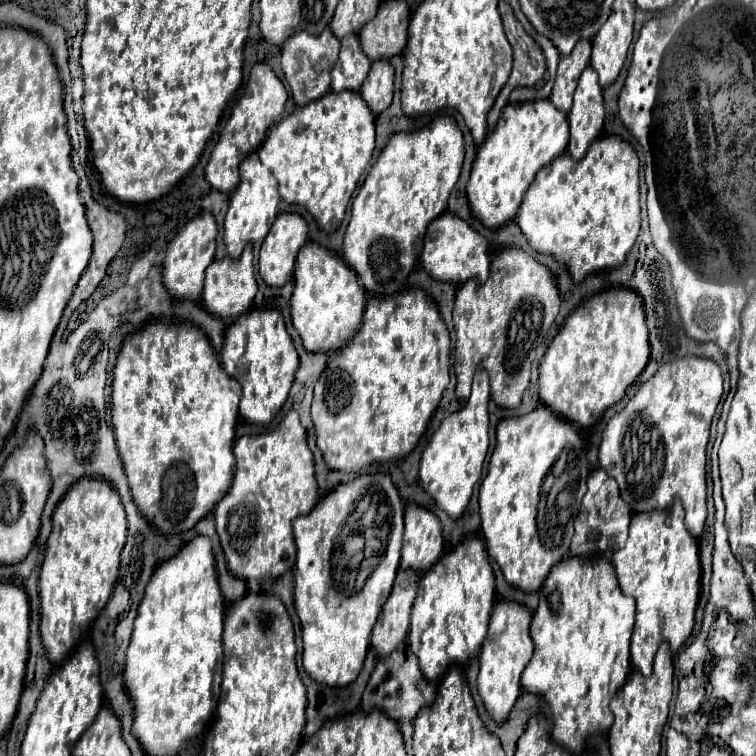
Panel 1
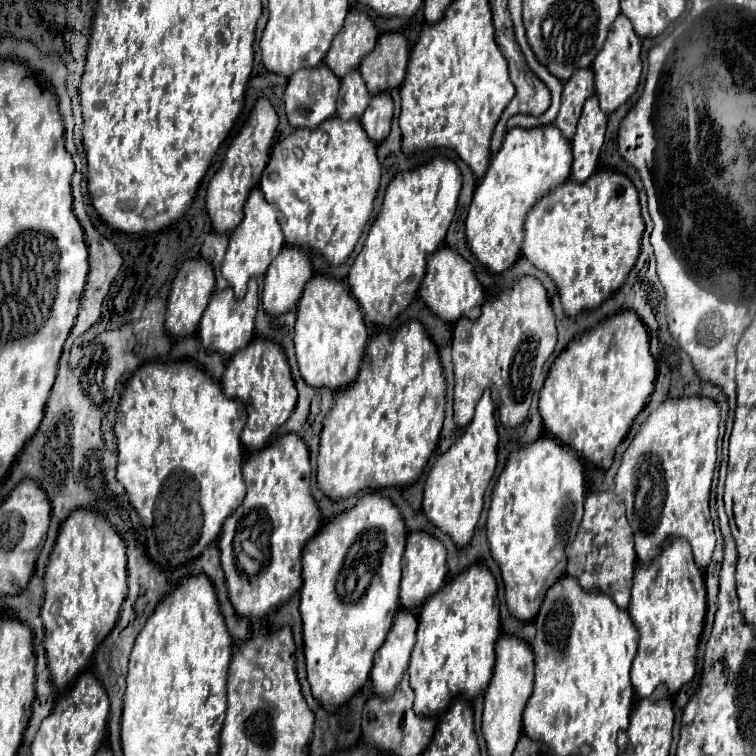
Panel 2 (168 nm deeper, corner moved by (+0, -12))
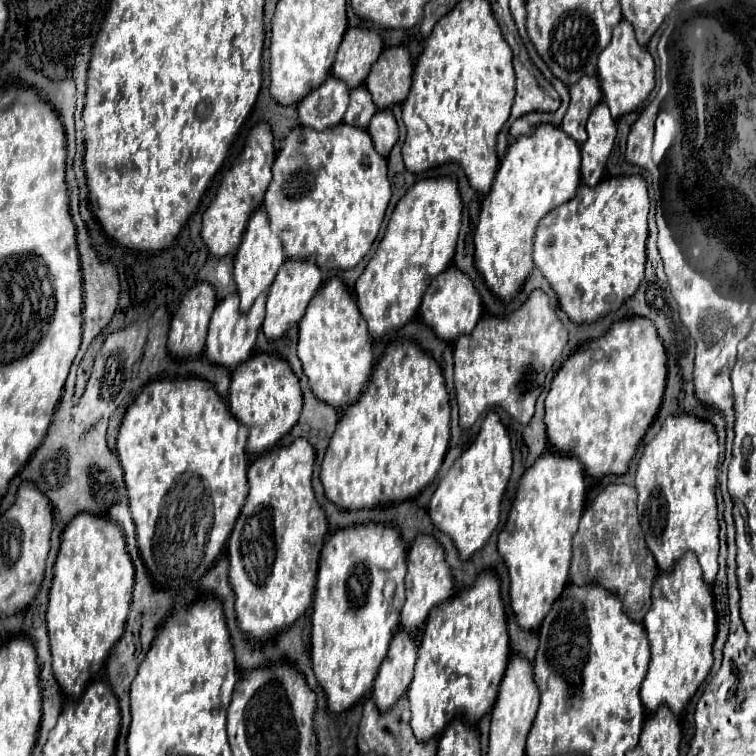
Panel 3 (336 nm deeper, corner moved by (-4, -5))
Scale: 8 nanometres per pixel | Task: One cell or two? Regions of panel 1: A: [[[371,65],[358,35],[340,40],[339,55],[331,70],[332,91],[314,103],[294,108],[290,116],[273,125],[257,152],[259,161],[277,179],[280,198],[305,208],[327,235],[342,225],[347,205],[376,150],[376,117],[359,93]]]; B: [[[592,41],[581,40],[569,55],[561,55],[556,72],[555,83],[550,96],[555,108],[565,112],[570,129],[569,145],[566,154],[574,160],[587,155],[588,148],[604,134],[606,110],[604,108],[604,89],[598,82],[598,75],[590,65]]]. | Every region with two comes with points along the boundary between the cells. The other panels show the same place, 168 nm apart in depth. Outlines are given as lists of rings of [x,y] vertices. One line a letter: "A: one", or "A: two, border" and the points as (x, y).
A: two, border (331, 91), (339, 92), (344, 89), (351, 89), (358, 92)
B: two, border (589, 65), (581, 72), (578, 78), (567, 115)

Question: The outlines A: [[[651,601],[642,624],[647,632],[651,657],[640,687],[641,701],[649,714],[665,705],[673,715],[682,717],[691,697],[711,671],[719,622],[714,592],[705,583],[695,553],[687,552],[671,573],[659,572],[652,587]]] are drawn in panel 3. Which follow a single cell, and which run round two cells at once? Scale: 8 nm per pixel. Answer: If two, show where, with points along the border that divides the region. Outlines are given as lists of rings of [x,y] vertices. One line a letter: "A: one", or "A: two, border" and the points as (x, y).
A: one

